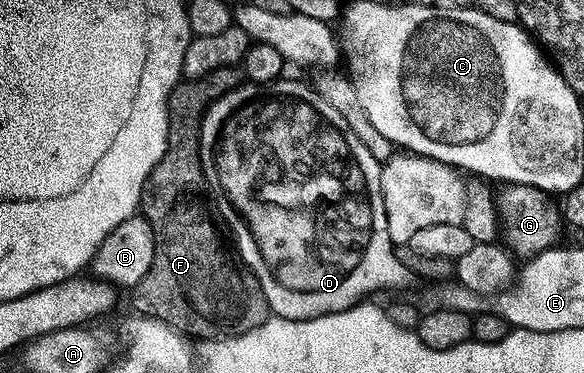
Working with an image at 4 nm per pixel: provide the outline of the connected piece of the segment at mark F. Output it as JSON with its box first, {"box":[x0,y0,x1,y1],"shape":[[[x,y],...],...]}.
{"box":[132,68,271,338],"shape":[[[220,68],[205,76],[182,79],[174,88],[169,96],[169,145],[165,147],[163,158],[159,158],[145,180],[145,191],[141,193],[140,207],[153,231],[155,254],[151,270],[147,270],[141,283],[132,289],[133,308],[137,311],[134,313],[170,324],[174,330],[189,338],[200,334],[201,320],[207,327],[214,328],[218,337],[222,337],[238,336],[247,330],[255,330],[271,316],[256,280],[247,278],[242,265],[232,255],[229,257],[225,253],[221,245],[222,229],[213,225],[205,209],[205,200],[201,197],[201,188],[203,192],[206,187],[205,171],[201,169],[201,120],[210,104],[214,104],[220,96],[235,87],[233,74],[233,68]]]}

